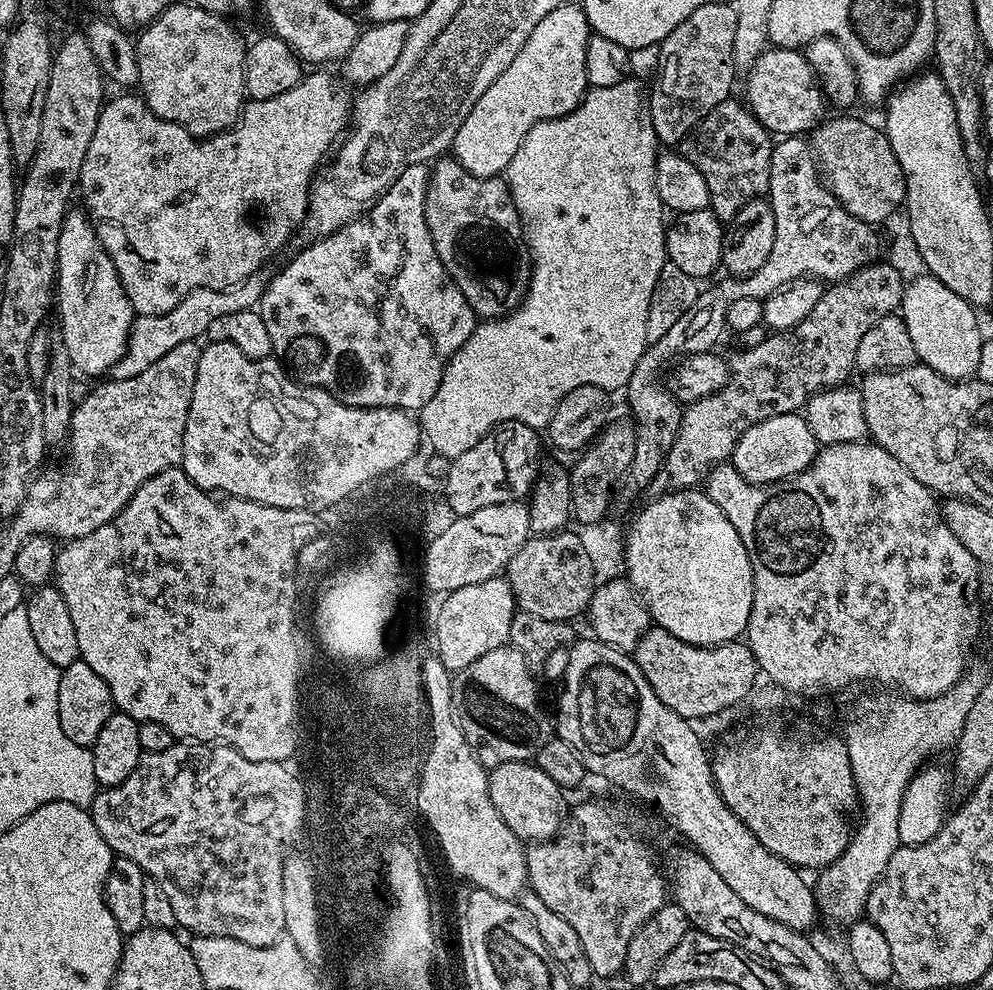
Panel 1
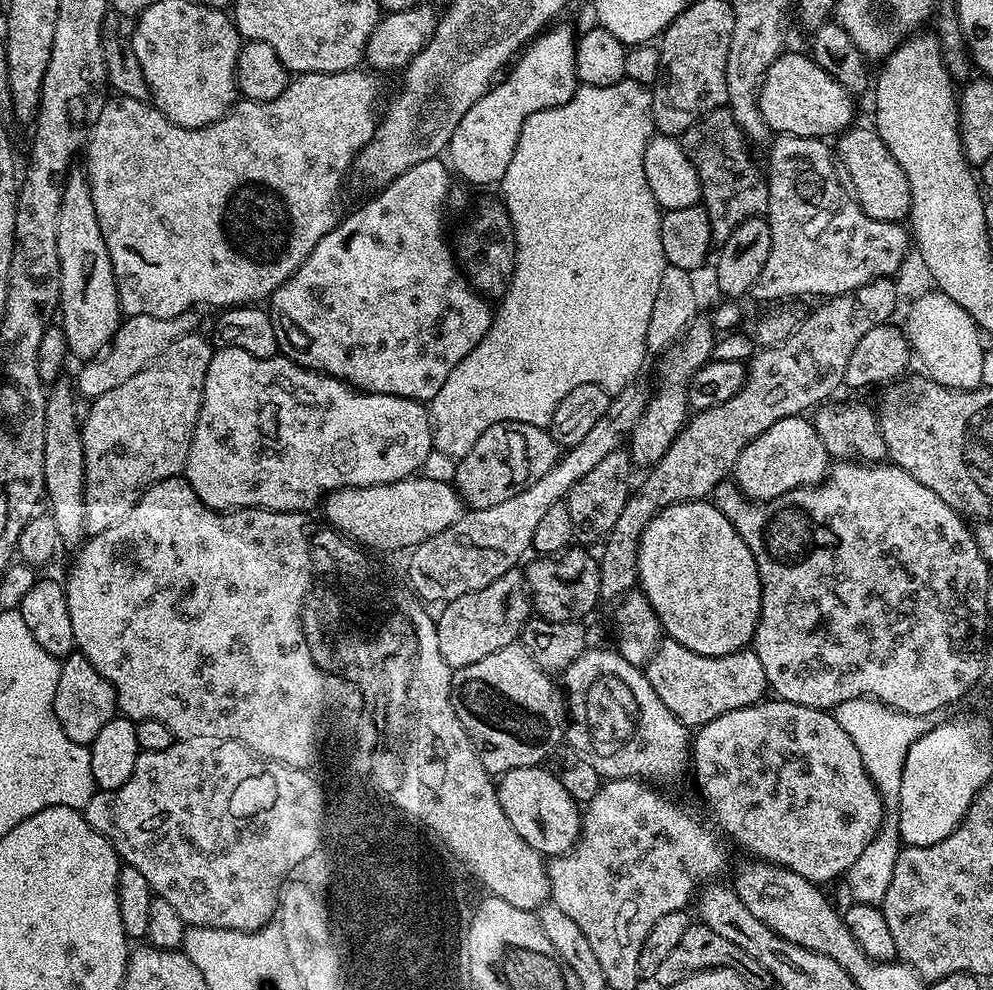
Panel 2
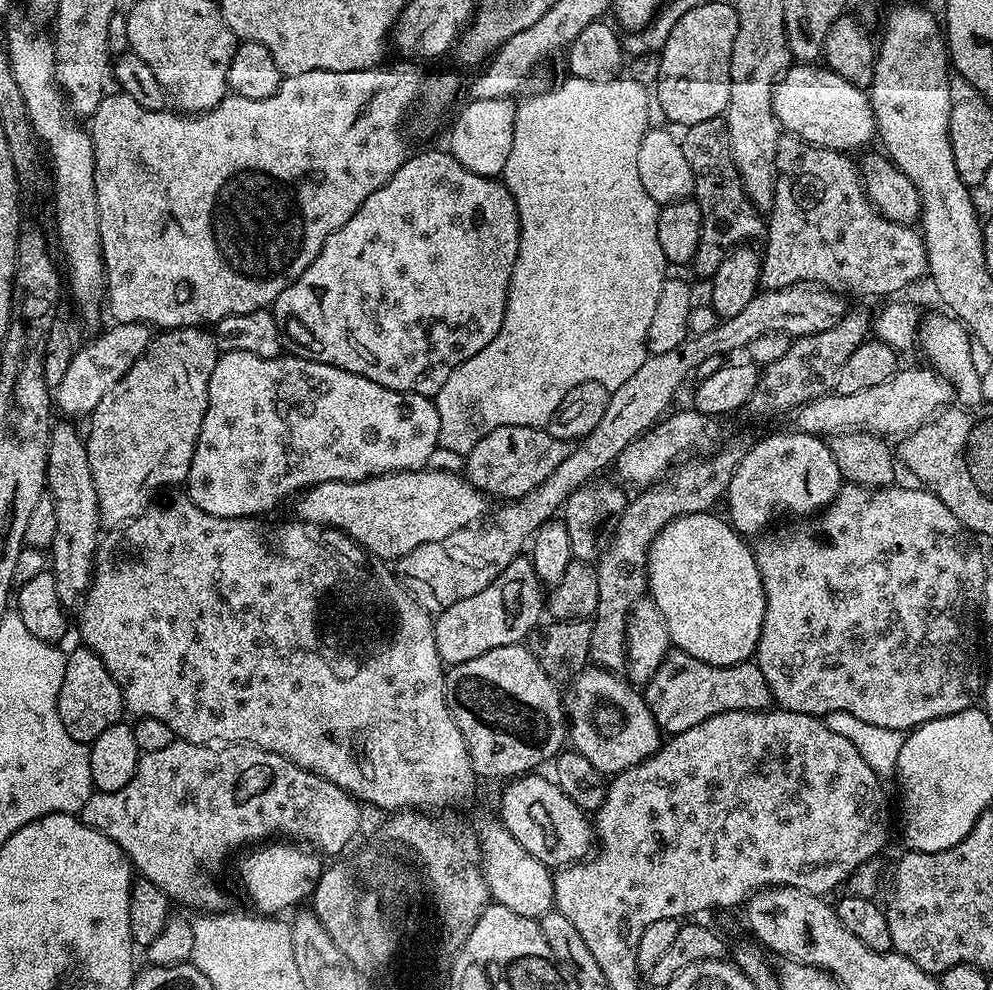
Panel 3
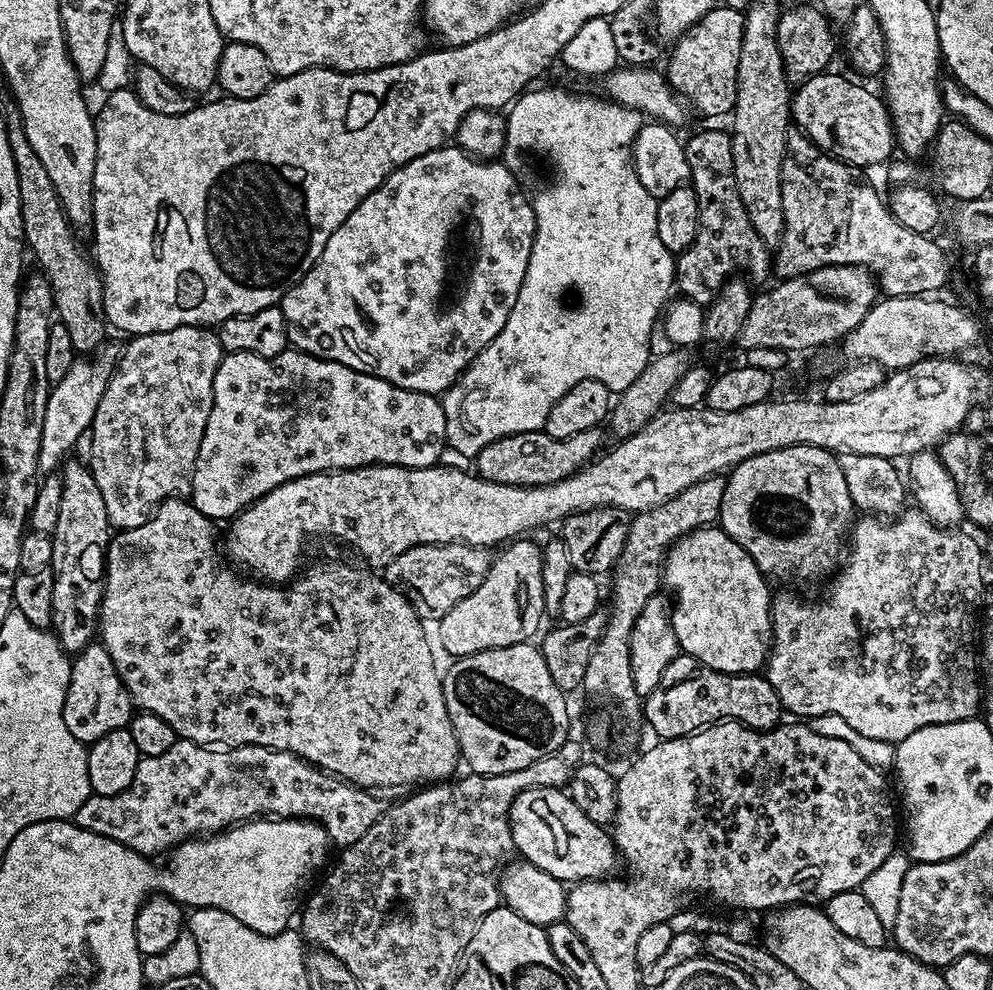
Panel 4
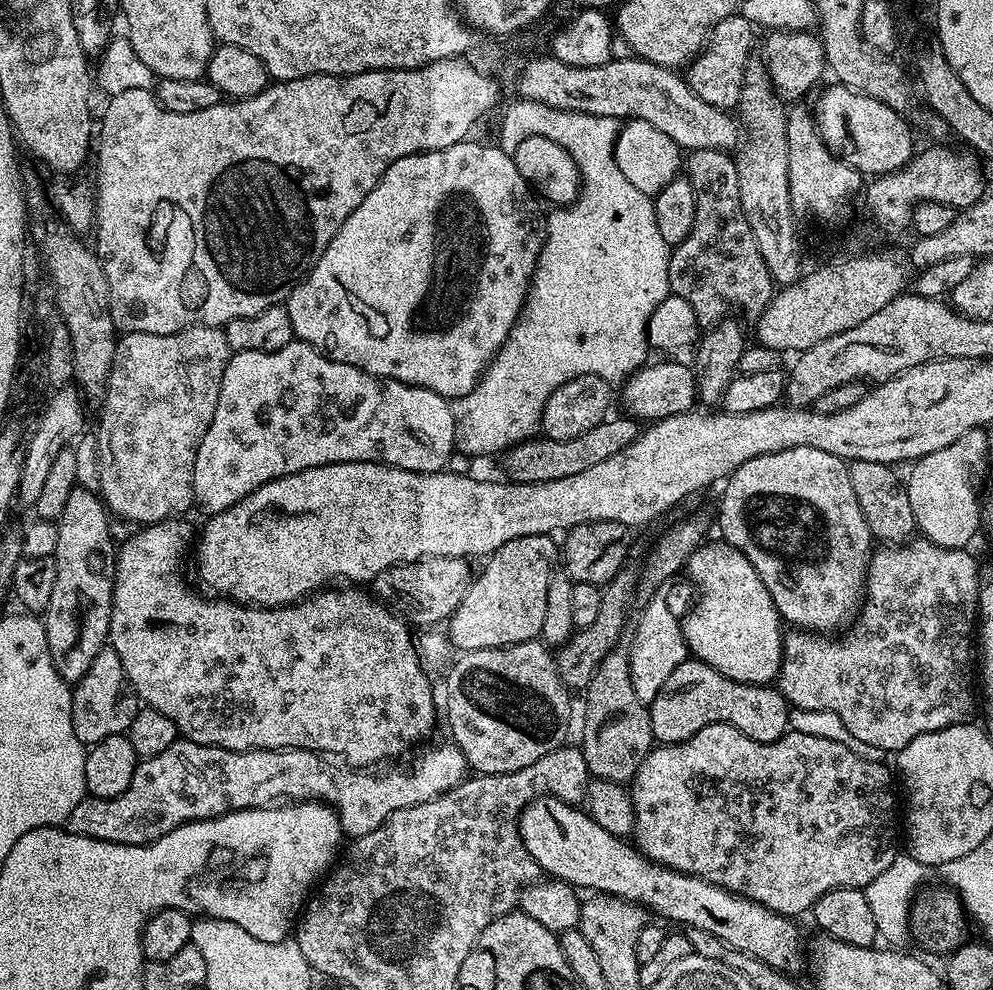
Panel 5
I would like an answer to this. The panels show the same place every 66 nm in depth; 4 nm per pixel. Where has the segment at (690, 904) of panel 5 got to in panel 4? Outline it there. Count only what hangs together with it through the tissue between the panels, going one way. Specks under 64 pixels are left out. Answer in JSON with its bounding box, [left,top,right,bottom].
[508,788,618,882]

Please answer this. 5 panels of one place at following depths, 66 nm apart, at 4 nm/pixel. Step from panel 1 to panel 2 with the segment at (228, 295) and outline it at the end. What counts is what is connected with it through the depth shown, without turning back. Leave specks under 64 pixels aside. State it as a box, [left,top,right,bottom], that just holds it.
[74,311,197,398]

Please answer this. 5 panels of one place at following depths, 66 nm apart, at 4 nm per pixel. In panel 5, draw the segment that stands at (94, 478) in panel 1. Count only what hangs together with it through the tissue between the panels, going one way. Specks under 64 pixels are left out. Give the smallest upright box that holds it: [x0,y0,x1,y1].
[95,324,230,526]

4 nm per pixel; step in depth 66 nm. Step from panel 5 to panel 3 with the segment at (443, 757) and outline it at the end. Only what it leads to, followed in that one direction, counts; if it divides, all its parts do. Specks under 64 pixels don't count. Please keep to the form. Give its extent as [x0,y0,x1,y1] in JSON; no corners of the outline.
[78,738,361,913]

